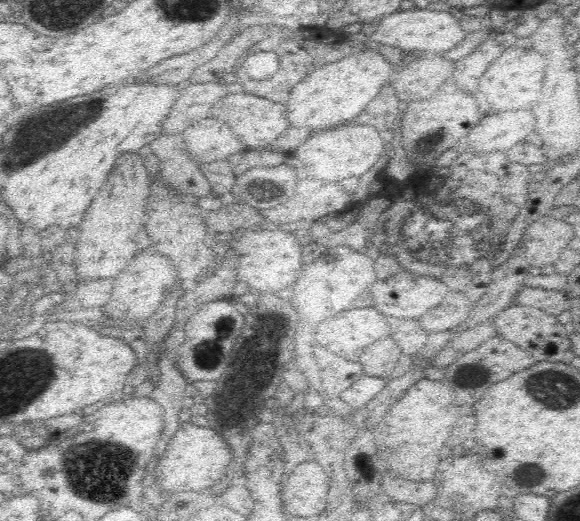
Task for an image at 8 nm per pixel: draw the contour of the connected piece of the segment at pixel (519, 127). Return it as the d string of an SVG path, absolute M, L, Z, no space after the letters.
M530 110L500 112L484 118L470 132L470 146L478 152L508 150L514 144L526 140L534 132L534 116Z

